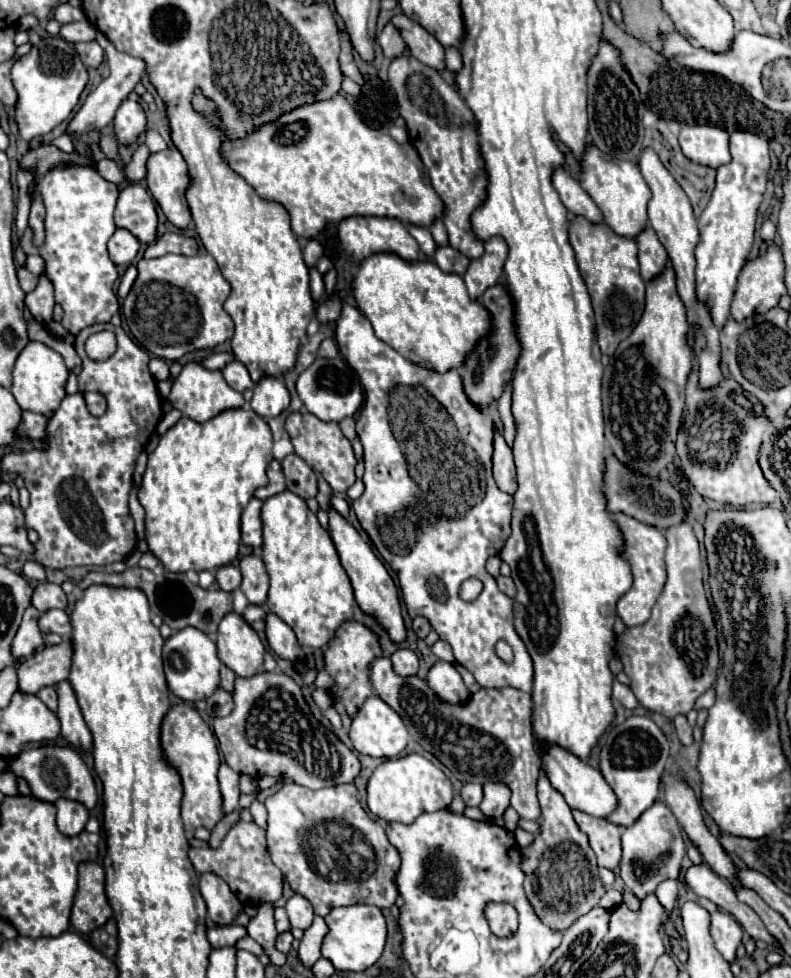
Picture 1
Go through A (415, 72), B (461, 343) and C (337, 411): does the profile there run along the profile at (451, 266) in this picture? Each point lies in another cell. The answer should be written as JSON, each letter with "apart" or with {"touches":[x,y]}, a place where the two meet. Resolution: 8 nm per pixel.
{"A":{"touches":[459,252]},"B":{"touches":[444,271]},"C":"apart"}

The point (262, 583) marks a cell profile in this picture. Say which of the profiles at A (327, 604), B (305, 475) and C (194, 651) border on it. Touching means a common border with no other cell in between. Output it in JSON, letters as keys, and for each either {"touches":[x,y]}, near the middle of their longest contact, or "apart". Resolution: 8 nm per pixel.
{"A":{"touches":[267,575]},"B":"apart","C":"apart"}

